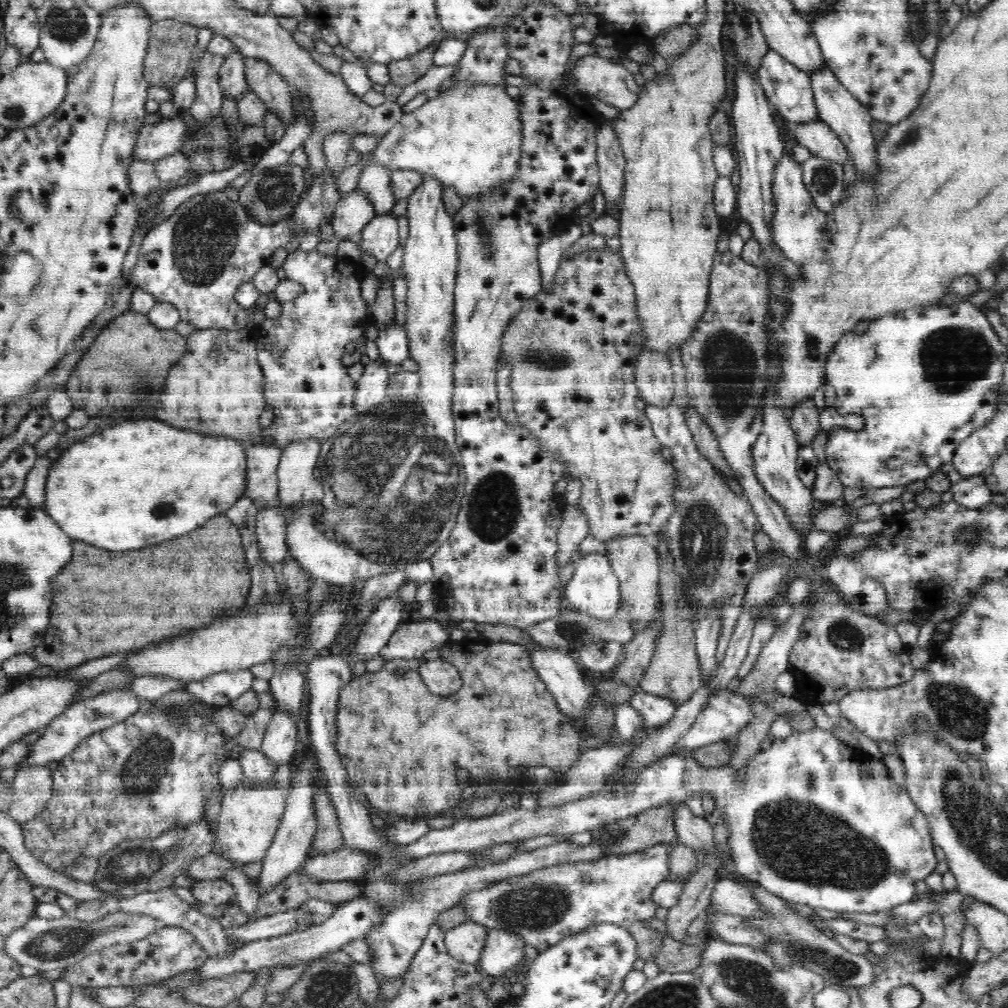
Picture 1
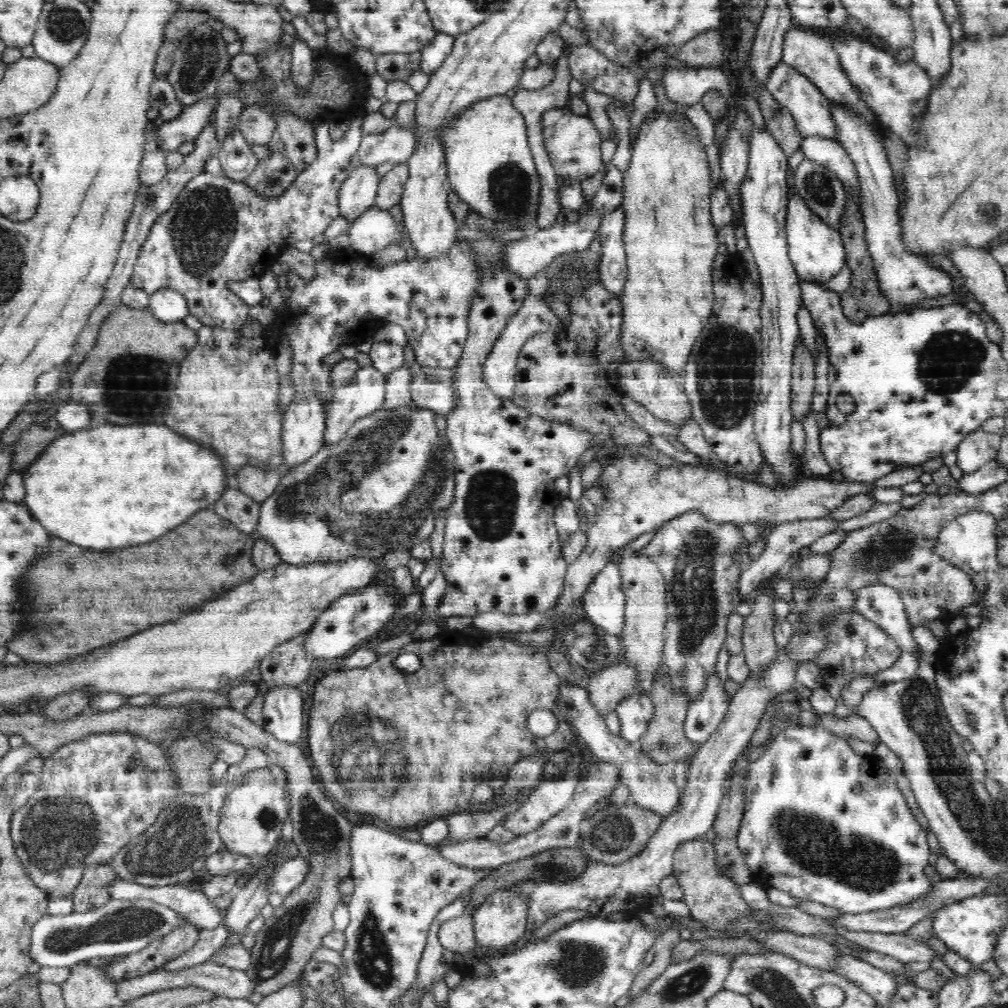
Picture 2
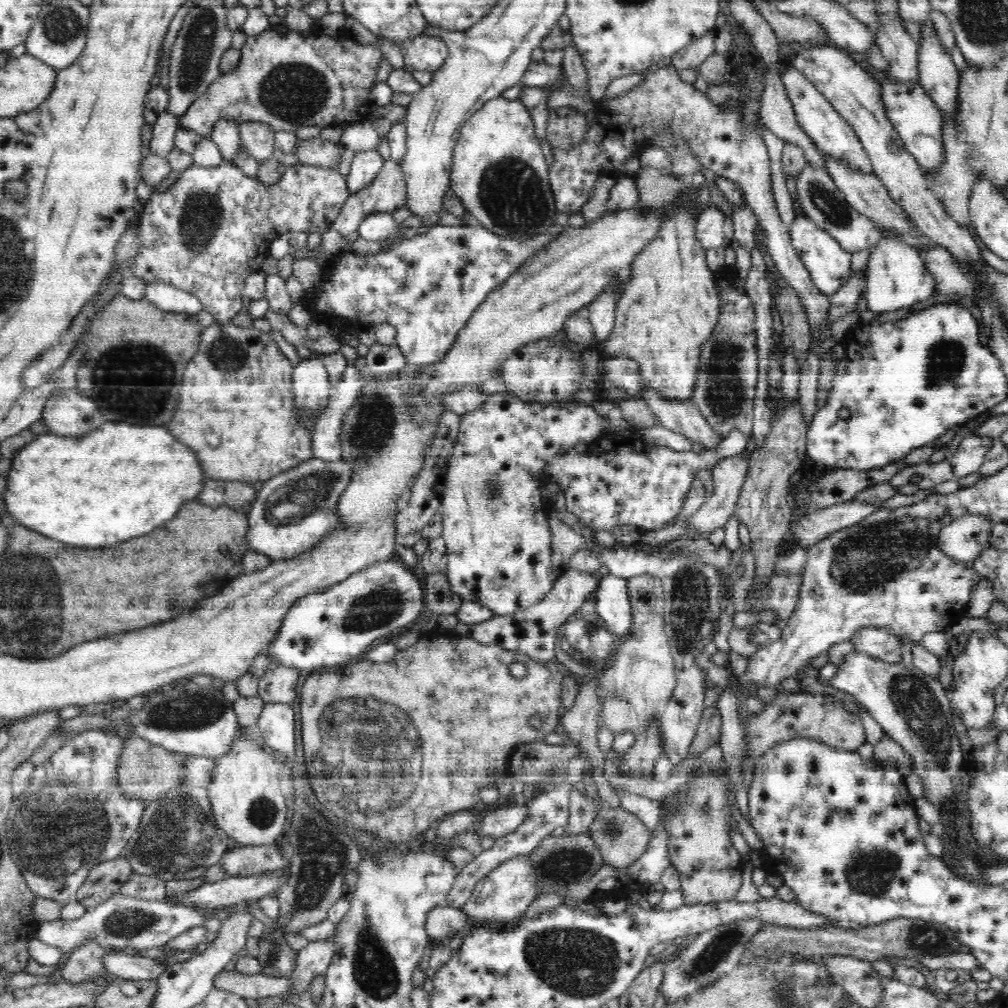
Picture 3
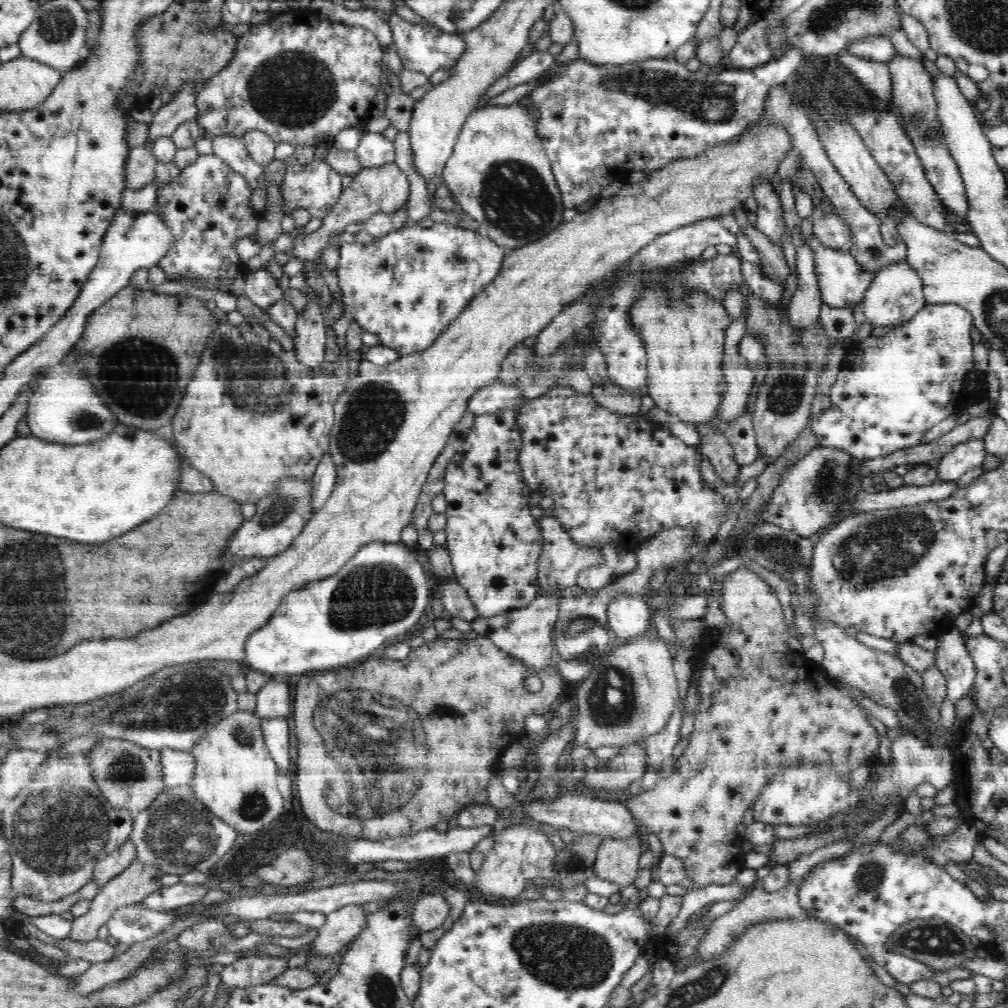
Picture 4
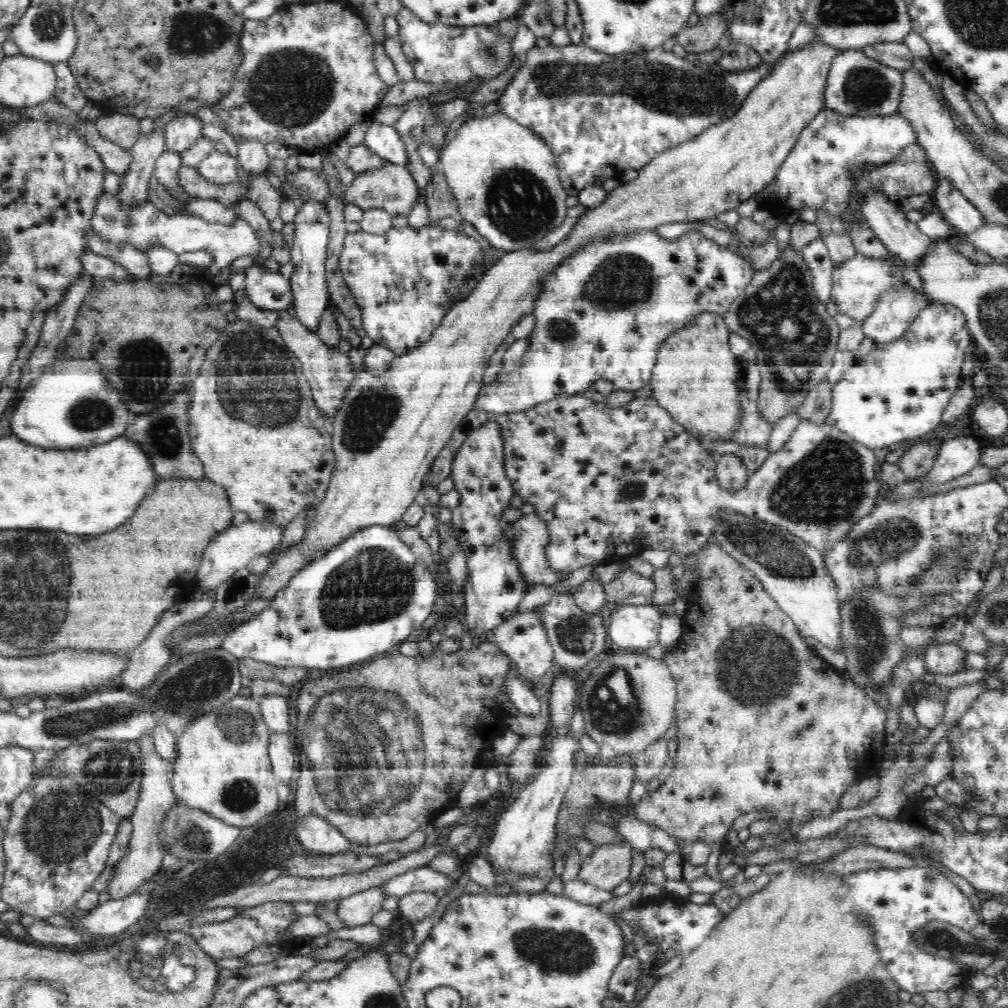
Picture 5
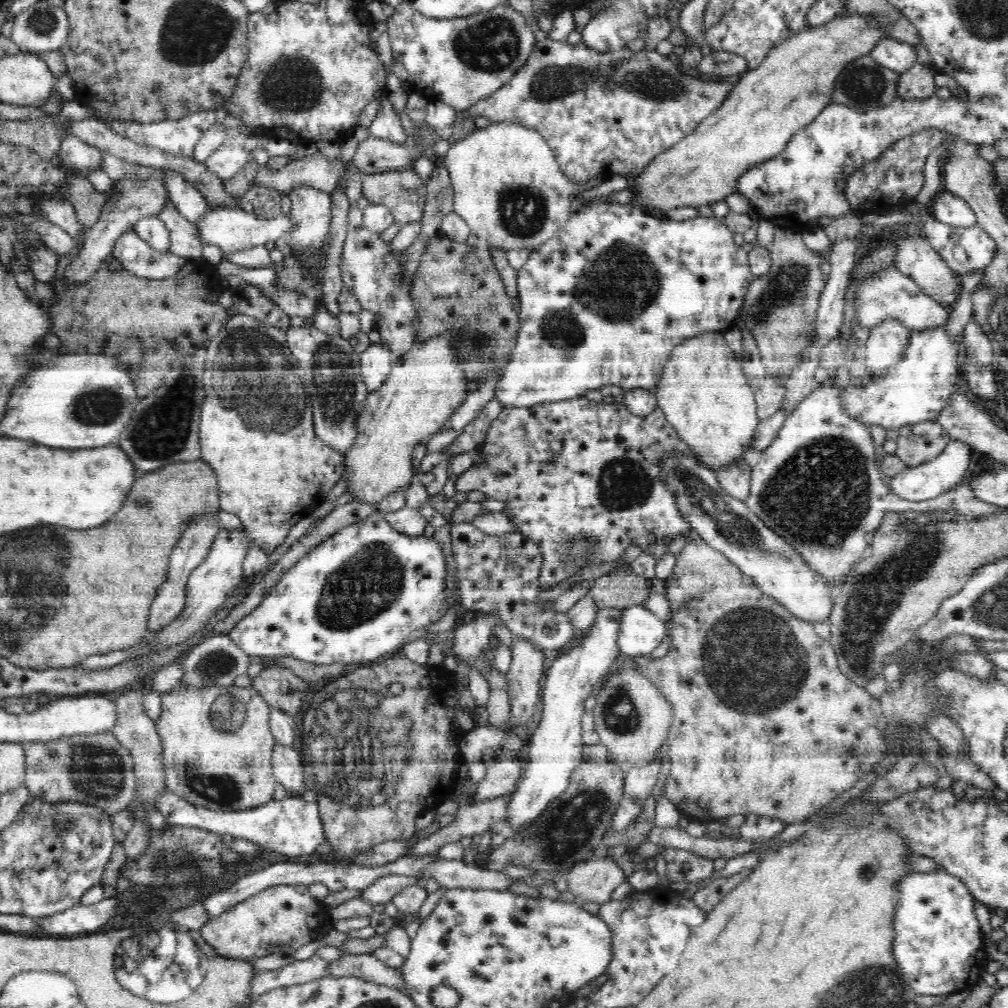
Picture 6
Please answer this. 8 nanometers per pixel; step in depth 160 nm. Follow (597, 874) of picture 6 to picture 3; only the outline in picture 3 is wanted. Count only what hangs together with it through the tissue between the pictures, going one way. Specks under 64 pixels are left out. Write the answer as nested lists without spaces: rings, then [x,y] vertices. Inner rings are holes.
[[[605,806],[600,809],[587,834],[591,837],[592,843],[598,847],[598,852],[602,855],[605,864],[614,868],[626,868],[634,864],[634,861],[642,856],[652,838],[643,822],[621,806],[614,808]]]

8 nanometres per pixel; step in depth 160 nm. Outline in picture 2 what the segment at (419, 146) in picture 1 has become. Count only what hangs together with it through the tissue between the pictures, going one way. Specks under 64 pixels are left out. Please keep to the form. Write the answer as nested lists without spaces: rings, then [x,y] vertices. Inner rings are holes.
[[[502,94],[475,101],[470,104],[470,108],[444,121],[441,127],[437,128],[435,136],[446,159],[450,188],[469,208],[496,220],[503,228],[526,230],[531,224],[536,224],[540,209],[541,178],[530,150],[526,121],[510,98]],[[410,121],[406,125],[392,123],[392,126],[378,134],[368,134],[361,138],[356,166],[374,167],[383,162],[402,164],[408,162],[418,146],[418,125]]]

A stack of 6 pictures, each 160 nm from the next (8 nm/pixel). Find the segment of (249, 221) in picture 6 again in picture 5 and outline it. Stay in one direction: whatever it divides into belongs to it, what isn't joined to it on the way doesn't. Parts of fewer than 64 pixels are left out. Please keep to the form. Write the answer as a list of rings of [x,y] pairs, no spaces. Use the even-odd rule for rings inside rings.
[[[104,191],[96,201],[96,210],[92,216],[92,230],[96,232],[105,242],[113,244],[132,244],[135,248],[139,248],[143,252],[148,252],[148,248],[158,242],[165,248],[170,248],[177,254],[184,252],[208,251],[213,259],[213,263],[207,267],[210,275],[218,275],[223,268],[228,268],[234,260],[240,257],[252,257],[253,254],[260,253],[261,241],[259,235],[252,229],[250,224],[244,220],[238,219],[234,224],[223,224],[222,222],[207,222],[200,220],[198,216],[183,216],[182,213],[175,216],[167,216],[167,214],[159,212],[158,208],[151,202],[140,204],[138,207],[124,207],[121,202],[110,193]]]

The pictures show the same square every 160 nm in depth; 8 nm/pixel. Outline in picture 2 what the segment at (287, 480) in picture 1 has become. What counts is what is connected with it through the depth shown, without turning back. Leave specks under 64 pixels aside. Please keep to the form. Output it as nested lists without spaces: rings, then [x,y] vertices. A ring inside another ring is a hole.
[[[311,394],[296,396],[283,413],[282,466],[285,472],[314,458],[325,438],[322,406]]]

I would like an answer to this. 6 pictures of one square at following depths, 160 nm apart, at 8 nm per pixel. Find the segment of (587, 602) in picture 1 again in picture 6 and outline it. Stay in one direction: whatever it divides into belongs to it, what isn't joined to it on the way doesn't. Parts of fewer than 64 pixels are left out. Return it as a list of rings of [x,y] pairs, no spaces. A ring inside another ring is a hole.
[[[644,605],[630,606],[622,612],[618,647],[628,656],[650,656],[664,636],[666,623]]]

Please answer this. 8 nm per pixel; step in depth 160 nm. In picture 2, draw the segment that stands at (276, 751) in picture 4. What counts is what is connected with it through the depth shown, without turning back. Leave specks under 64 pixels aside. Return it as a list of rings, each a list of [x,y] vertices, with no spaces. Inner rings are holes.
[[[279,687],[263,698],[263,730],[280,742],[298,743],[304,732],[304,700],[298,687]]]

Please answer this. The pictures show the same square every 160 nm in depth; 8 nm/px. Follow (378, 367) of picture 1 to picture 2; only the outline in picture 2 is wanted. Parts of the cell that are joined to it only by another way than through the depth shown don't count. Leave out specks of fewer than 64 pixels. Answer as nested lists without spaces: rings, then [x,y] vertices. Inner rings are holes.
[[[373,366],[359,368],[358,372],[351,378],[346,386],[340,386],[334,392],[334,400],[330,402],[330,408],[325,416],[325,438],[322,441],[321,448],[328,446],[336,446],[338,442],[342,442],[346,438],[346,432],[350,430],[350,426],[354,424],[358,418],[364,418],[368,414],[372,414],[375,410],[384,408],[386,377]]]

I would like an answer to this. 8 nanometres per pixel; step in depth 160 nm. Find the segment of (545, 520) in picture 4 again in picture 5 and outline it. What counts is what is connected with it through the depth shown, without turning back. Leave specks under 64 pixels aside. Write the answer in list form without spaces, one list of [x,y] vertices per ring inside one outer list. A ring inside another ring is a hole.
[[[524,514],[503,528],[505,538],[513,544],[513,553],[528,585],[548,586],[565,580],[568,576],[557,574],[548,566],[544,549],[549,532],[537,514]]]

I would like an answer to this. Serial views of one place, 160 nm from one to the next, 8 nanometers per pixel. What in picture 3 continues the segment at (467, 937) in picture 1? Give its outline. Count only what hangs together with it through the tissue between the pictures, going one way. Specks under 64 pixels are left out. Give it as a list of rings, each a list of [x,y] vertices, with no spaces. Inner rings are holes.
[[[438,905],[430,911],[426,922],[427,931],[432,940],[448,941],[460,928],[470,926],[467,914],[462,909],[450,905]]]

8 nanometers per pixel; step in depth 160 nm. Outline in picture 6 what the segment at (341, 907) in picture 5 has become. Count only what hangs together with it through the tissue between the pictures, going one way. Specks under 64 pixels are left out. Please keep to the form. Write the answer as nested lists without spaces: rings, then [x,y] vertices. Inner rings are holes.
[[[388,874],[376,879],[368,888],[360,891],[362,899],[374,904],[391,902],[391,898],[407,886],[418,885],[418,879],[414,876]]]

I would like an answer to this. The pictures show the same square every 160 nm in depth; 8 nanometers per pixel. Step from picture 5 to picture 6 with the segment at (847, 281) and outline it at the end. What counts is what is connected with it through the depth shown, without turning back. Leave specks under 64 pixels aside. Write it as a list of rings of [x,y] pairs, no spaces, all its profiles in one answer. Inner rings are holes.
[[[894,264],[882,269],[872,275],[861,277],[855,283],[861,282],[858,296],[854,300],[854,309],[856,309],[858,322],[862,326],[872,329],[893,318],[911,332],[920,332],[920,330],[930,330],[930,328],[938,328],[946,324],[949,311],[926,293],[922,293],[922,289],[914,280],[900,273]]]

